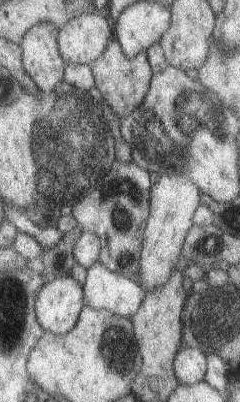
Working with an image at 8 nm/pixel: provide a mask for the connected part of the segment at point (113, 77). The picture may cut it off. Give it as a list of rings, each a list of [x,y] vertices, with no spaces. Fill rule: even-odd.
[[[115,40],[109,46],[106,54],[92,65],[97,76],[97,88],[104,94],[104,98],[120,117],[129,117],[145,103],[156,75],[149,53],[142,53],[136,58],[129,57],[122,41]]]

